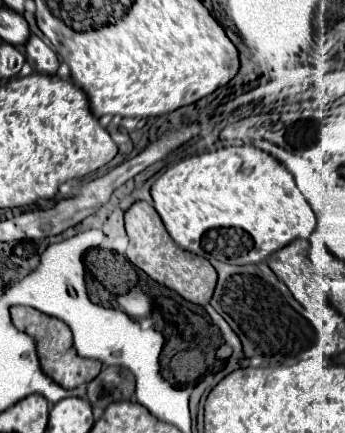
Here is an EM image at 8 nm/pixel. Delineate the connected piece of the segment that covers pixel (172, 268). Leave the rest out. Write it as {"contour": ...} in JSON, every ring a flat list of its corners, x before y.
{"contour":[[136,201,124,215,126,233,130,237,130,245,126,251,126,257,130,263,134,263,138,269,142,269,150,279,166,285,168,289,174,289,178,295,182,295,186,301,196,305,208,305,214,287,216,287,216,271,214,267,190,251,180,249,172,237,166,233,162,219,158,217,156,209,146,201]]}

